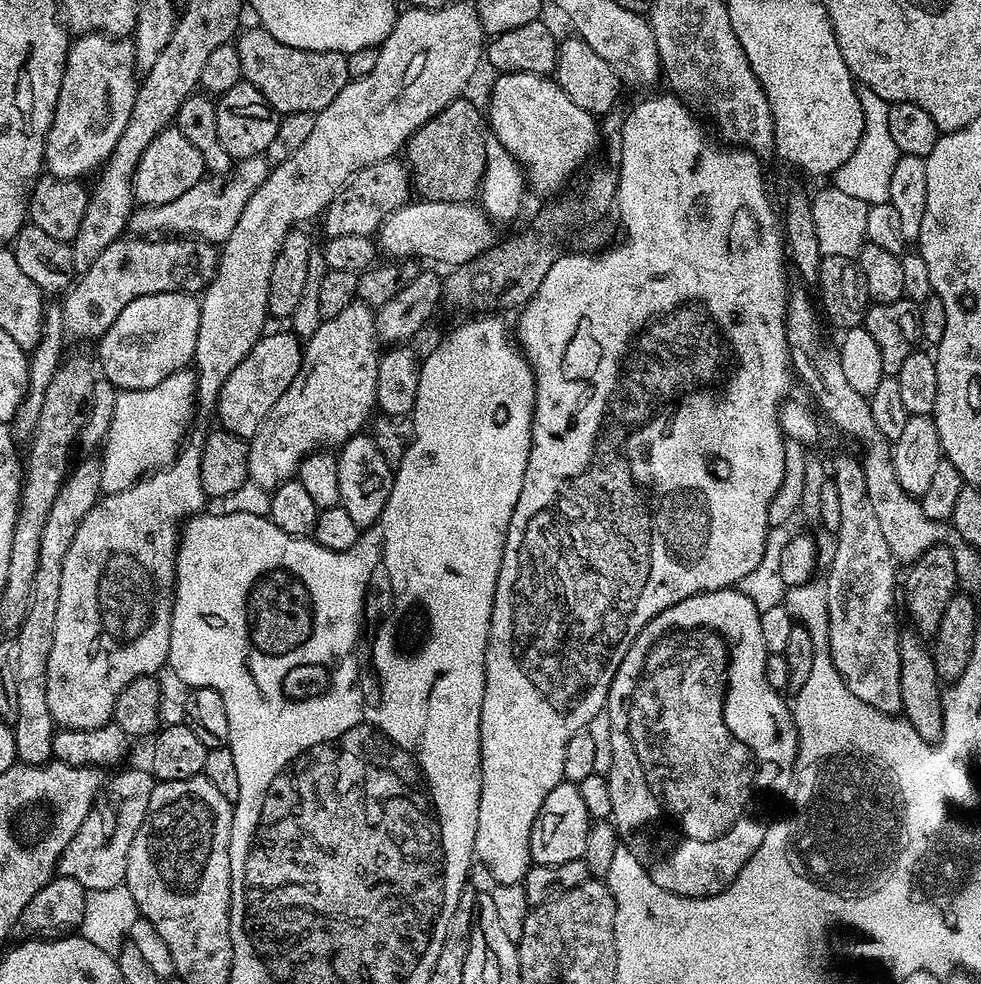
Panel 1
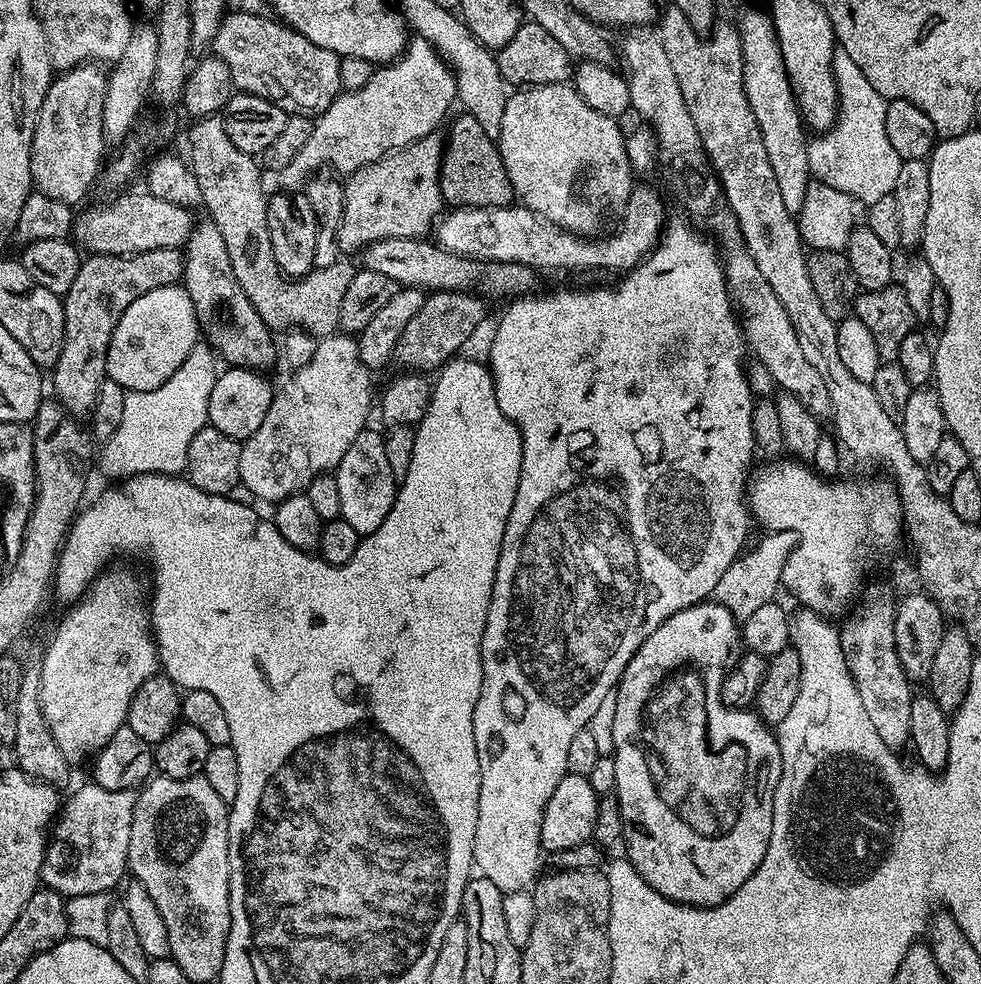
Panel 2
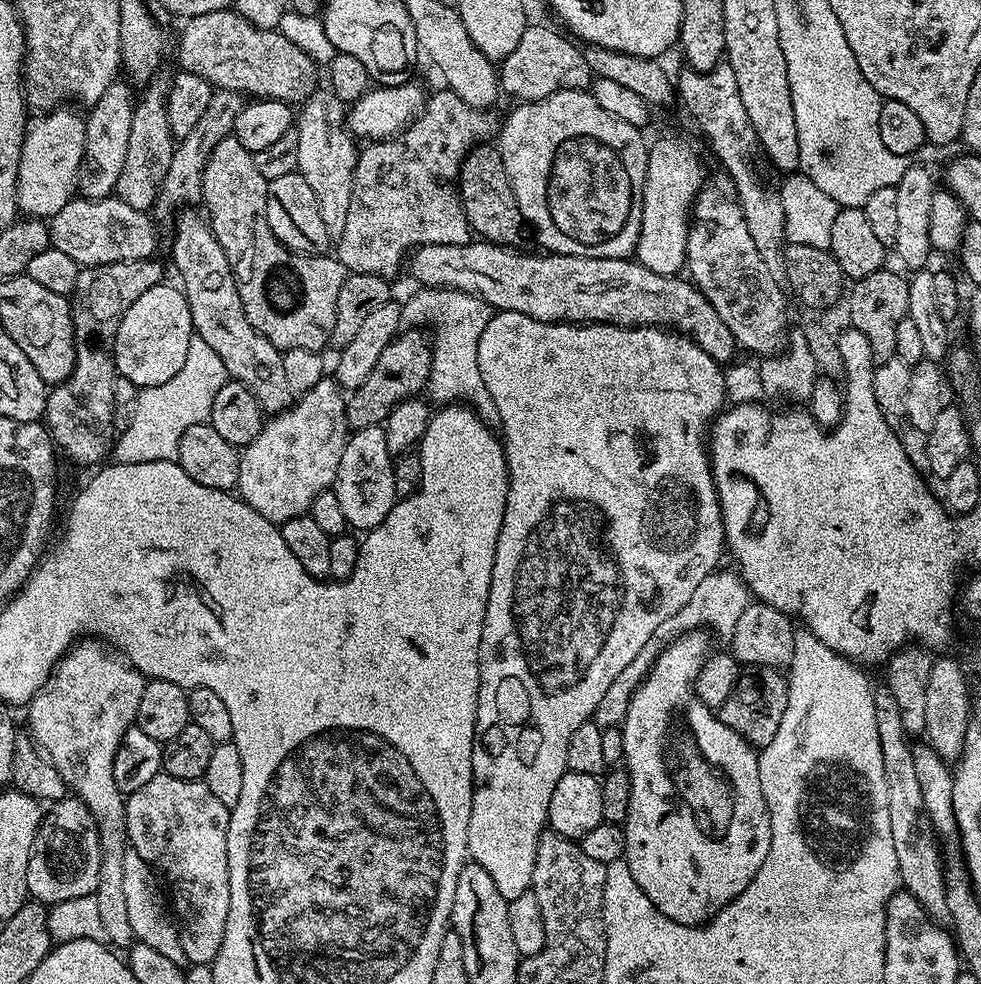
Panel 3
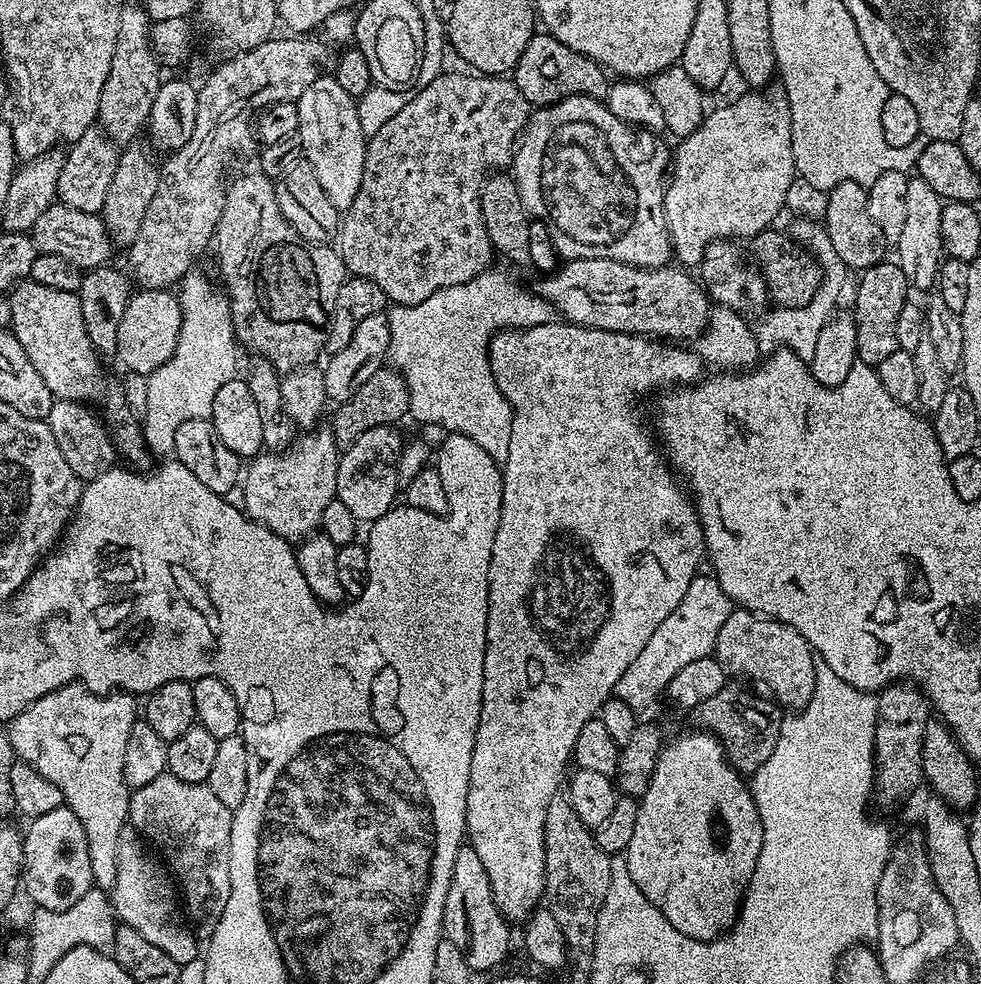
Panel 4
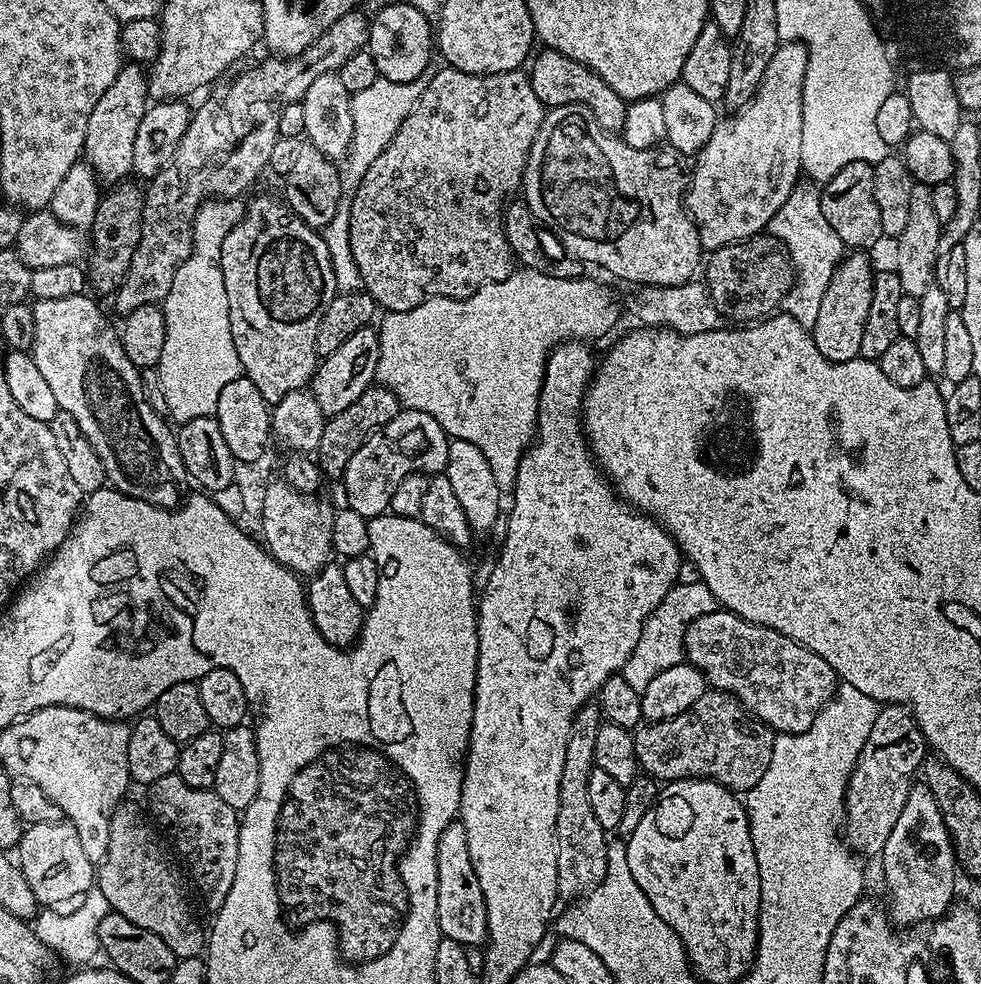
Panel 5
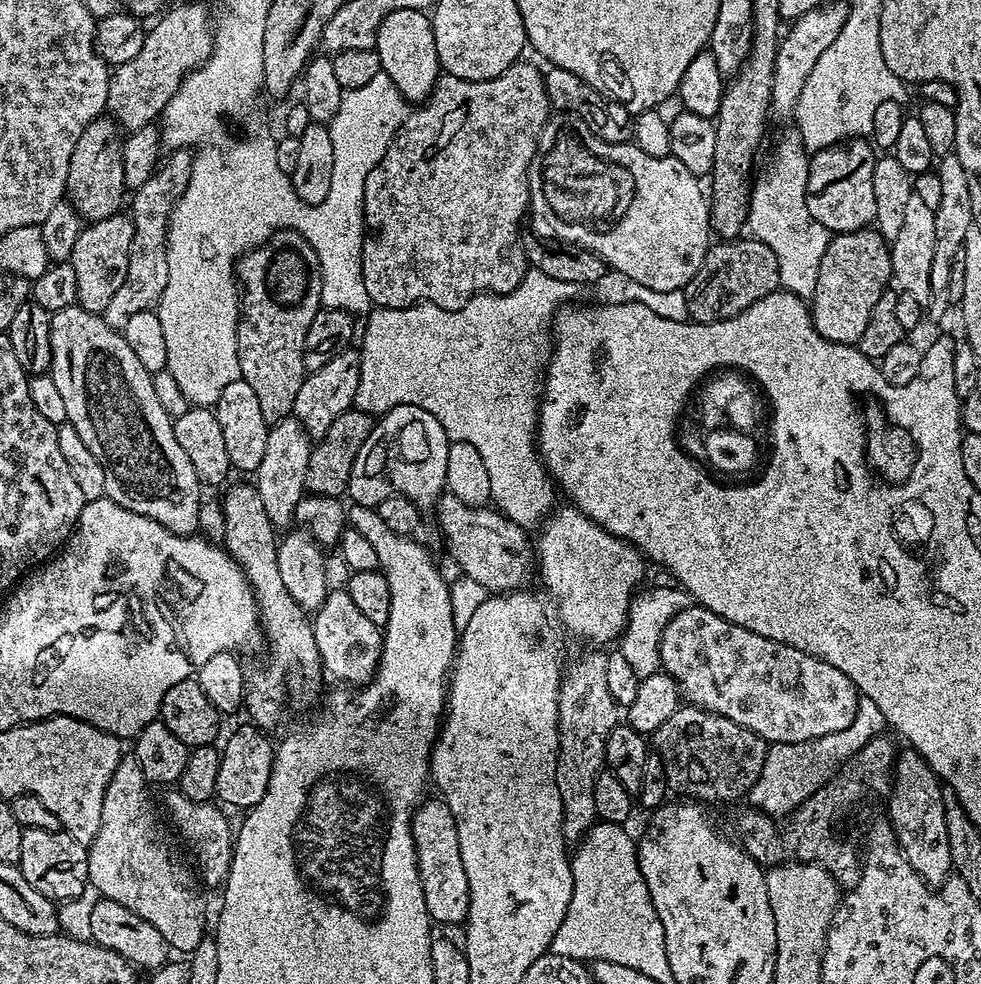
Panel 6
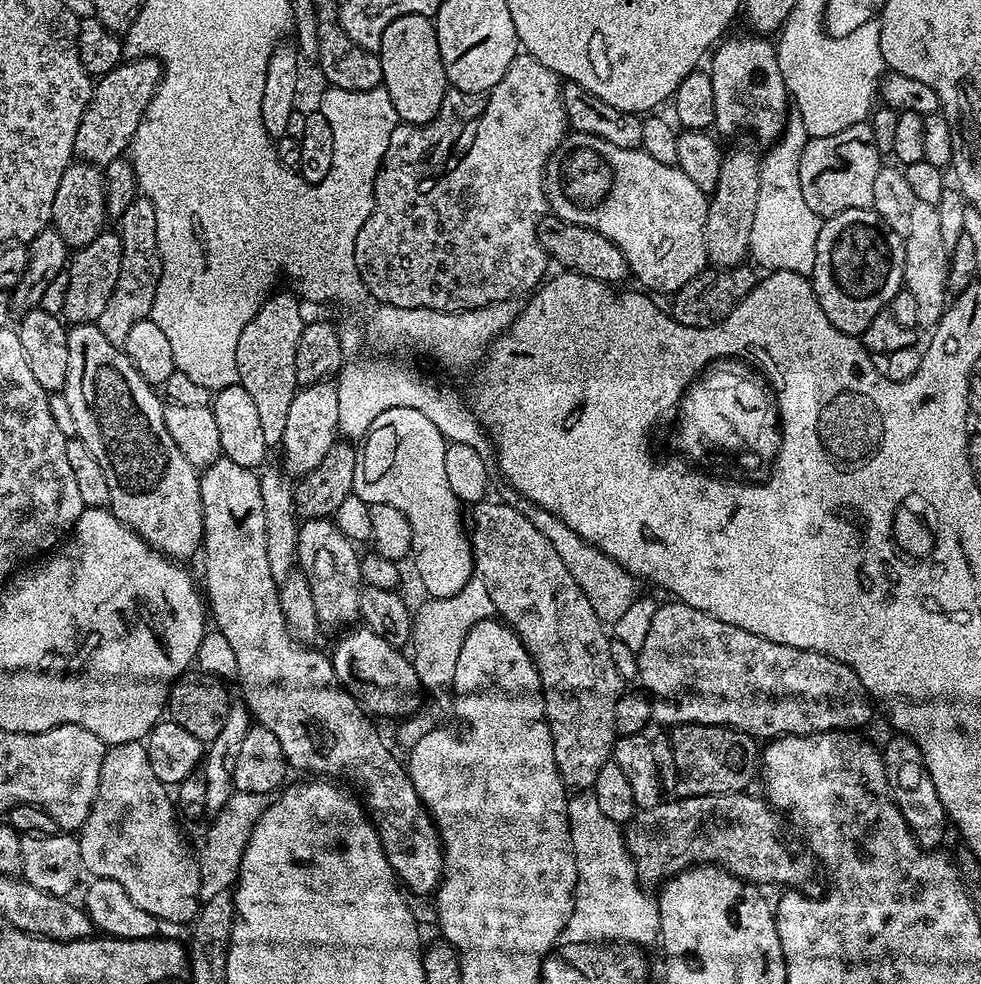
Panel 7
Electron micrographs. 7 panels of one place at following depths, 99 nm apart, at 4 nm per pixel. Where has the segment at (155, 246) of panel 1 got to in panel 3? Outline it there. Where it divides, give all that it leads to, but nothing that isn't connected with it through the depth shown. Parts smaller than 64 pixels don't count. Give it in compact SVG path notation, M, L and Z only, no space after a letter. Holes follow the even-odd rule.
M156 258L127 260L113 264L94 264L80 269L78 286L74 286L70 297L74 342L76 343L74 366L69 376L49 391L42 417L48 432L52 435L53 444L63 455L65 452L76 464L103 465L113 451L114 441L118 436L118 424L116 428L118 373L116 371L116 359L112 357L112 351L118 334L118 325L122 323L122 314L126 310L130 310L132 303L138 298L142 298L142 294L146 294L146 290L150 286L161 283L164 279L164 268L156 261Z

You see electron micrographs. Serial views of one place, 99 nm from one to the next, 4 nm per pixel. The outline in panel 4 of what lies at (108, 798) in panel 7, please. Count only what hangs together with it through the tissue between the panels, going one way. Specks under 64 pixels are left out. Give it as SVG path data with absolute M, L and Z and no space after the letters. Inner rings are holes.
M131 826L122 830L118 846L118 876L110 890L110 899L112 911L120 924L138 930L142 938L148 939L153 946L158 946L158 950L164 951L169 958L174 958L174 962L180 965L194 962L201 955L201 941L182 915L178 888L173 877Z

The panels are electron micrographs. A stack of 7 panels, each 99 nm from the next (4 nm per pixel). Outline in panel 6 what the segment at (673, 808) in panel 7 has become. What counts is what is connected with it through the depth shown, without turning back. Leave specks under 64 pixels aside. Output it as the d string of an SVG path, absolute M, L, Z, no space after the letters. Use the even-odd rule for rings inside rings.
M881 734L873 738L870 742L866 742L866 746L862 746L862 750L858 750L848 760L840 765L838 771L829 779L823 788L819 788L812 797L804 804L800 805L795 812L791 813L783 821L784 829L781 830L773 817L759 810L748 810L748 813L740 820L740 832L744 835L742 839L742 847L748 855L752 856L761 864L761 866L775 866L785 862L799 861L801 864L820 864L829 874L836 879L841 889L847 890L858 886L858 878L860 877L860 865L862 856L859 851L856 852L840 837L840 823L844 820L844 815L848 812L848 807L855 800L860 800L867 794L868 788L872 792L887 793L892 787L892 769L896 767L896 758L898 755L897 741L891 735Z

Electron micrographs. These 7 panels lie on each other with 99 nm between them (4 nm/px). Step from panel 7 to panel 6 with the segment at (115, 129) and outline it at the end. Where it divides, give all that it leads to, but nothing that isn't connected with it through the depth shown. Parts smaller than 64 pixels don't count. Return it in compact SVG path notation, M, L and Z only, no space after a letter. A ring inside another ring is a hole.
M176 4L171 8L172 5L155 21L153 28L145 31L144 45L137 56L130 58L130 62L115 65L108 77L107 111L128 132L156 124L188 73L195 72L212 56L214 28L207 10L200 4Z

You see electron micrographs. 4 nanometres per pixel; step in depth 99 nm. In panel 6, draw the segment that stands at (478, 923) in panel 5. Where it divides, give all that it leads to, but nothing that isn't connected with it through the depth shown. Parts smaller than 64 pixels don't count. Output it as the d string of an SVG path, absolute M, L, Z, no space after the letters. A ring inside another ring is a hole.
M425 799L415 809L412 821L412 837L416 843L416 865L422 882L422 898L426 898L426 910L437 925L463 925L468 919L470 886L466 882L466 869L462 866L462 854L458 850L458 826L450 806L443 799Z

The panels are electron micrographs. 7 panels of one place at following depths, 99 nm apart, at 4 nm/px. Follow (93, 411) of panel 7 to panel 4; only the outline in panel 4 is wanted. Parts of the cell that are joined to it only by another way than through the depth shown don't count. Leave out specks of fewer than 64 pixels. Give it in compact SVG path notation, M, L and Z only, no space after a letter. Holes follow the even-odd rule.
M29 278L12 289L8 301L12 315L10 331L18 338L22 350L26 350L26 358L34 362L34 370L42 374L42 382L46 382L53 397L57 400L79 400L82 404L95 406L117 453L123 459L125 456L133 469L147 469L150 449L144 441L141 425L128 409L123 386L110 373L104 372L101 353L90 342L90 334L86 334L79 295L66 290L50 290L50 286L38 286L38 282Z

